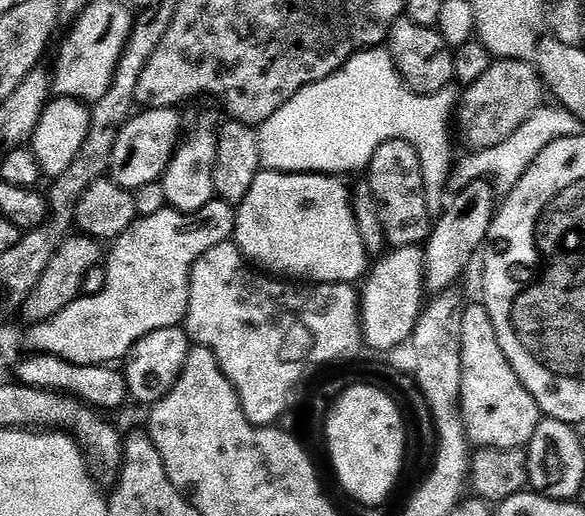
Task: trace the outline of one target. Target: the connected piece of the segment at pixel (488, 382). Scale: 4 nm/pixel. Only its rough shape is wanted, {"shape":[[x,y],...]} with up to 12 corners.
{"shape":[[483,304],[464,309],[464,429],[519,449],[542,419]]}

